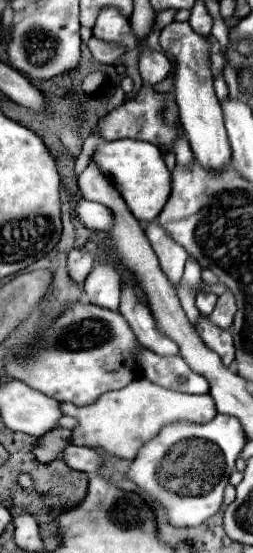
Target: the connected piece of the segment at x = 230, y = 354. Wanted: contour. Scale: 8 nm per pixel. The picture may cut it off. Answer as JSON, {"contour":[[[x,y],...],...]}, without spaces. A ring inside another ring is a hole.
{"contour":[[[200,315],[196,331],[198,331],[200,339],[208,345],[208,349],[216,351],[220,355],[222,363],[226,367],[230,367],[230,363],[234,361],[234,341],[232,341],[230,331],[224,331],[224,329],[212,325],[208,321],[208,317],[204,317],[204,315]]]}

